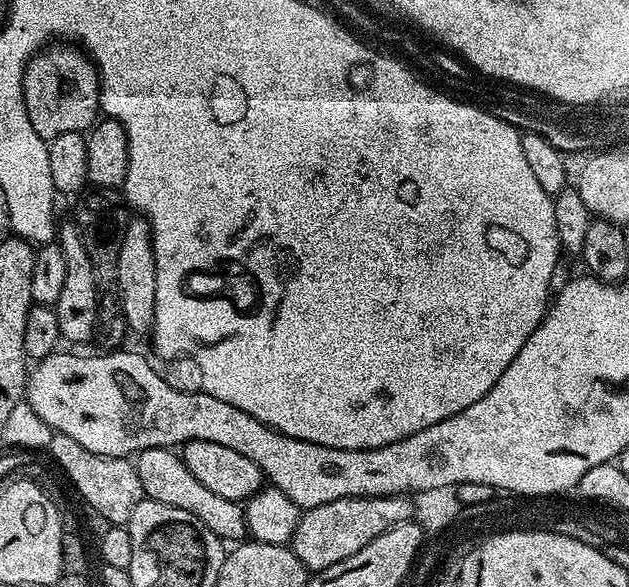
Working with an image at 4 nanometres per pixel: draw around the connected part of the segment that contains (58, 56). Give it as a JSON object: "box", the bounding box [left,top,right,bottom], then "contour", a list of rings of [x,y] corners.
{"box":[23,42,101,141],"contour":[[[57,42],[46,46],[25,67],[23,98],[29,124],[42,141],[54,140],[59,134],[68,132],[84,133],[93,127],[101,107],[101,79],[97,76],[97,65],[76,43]]]}

